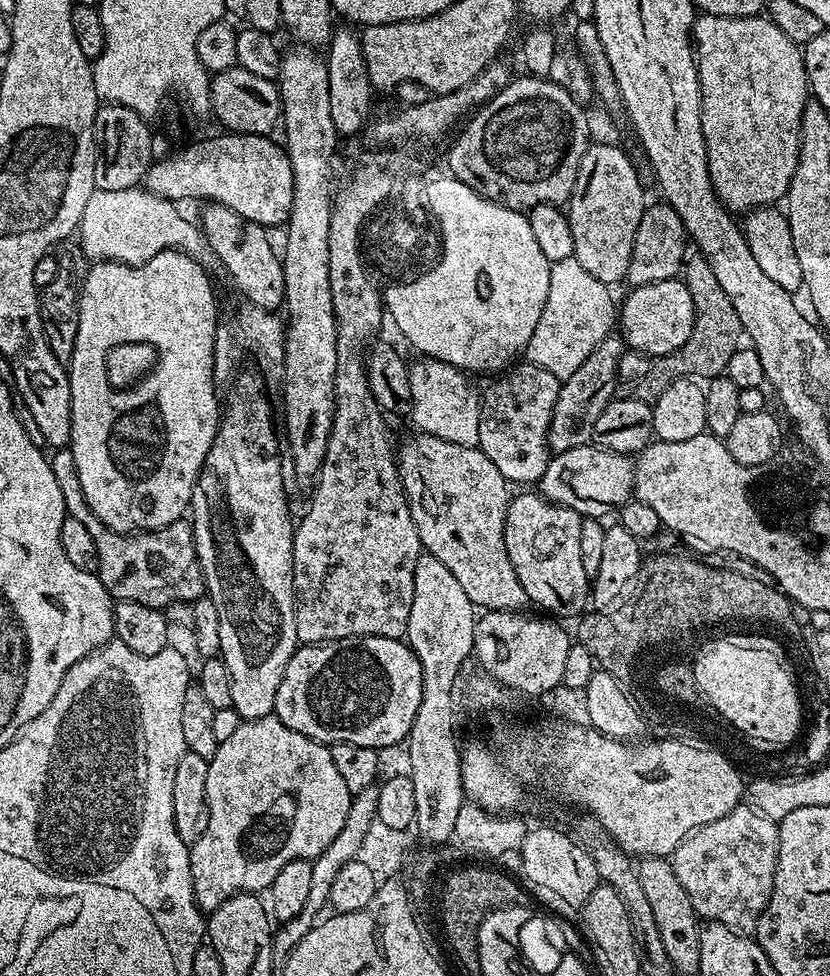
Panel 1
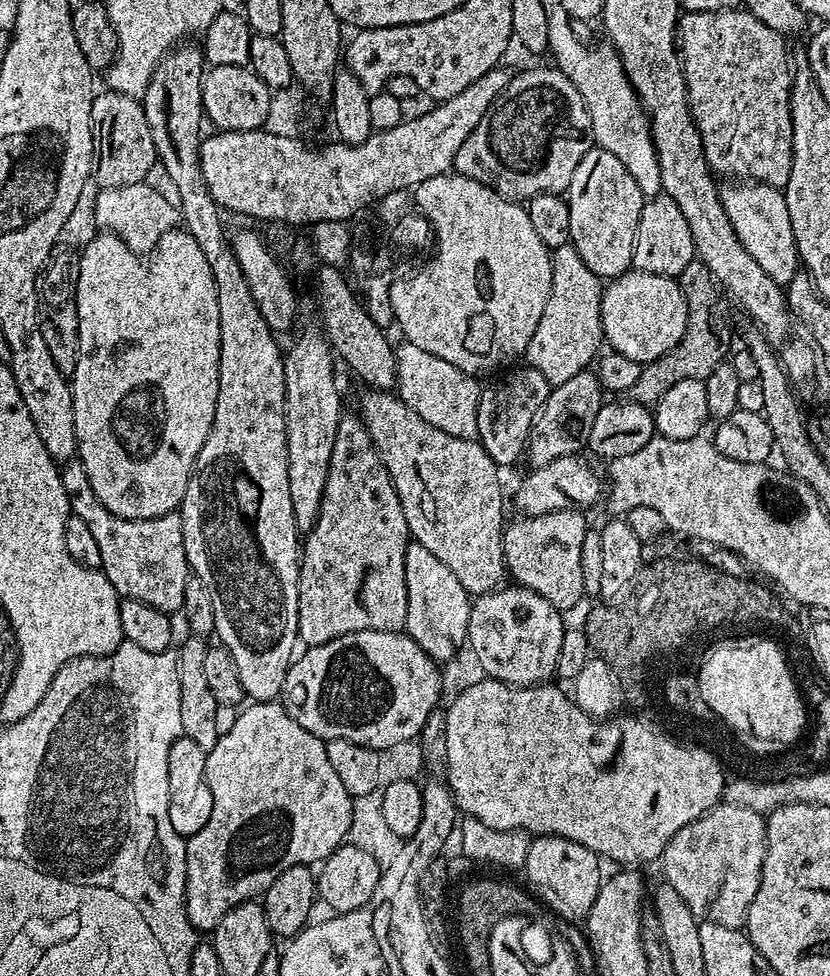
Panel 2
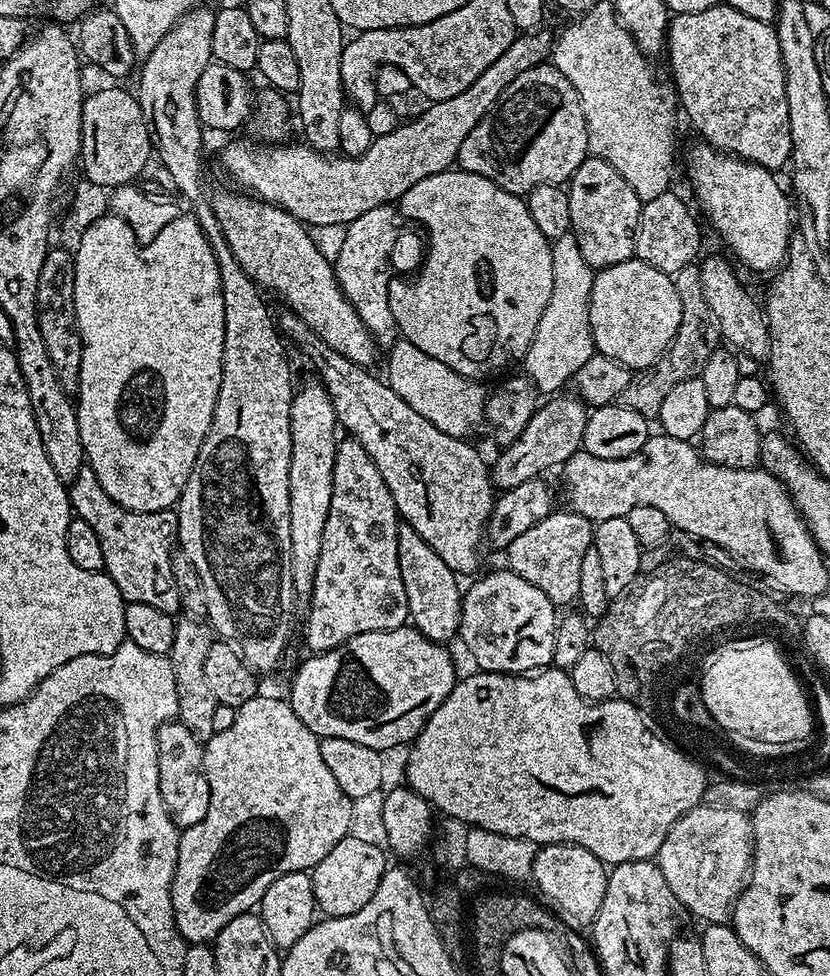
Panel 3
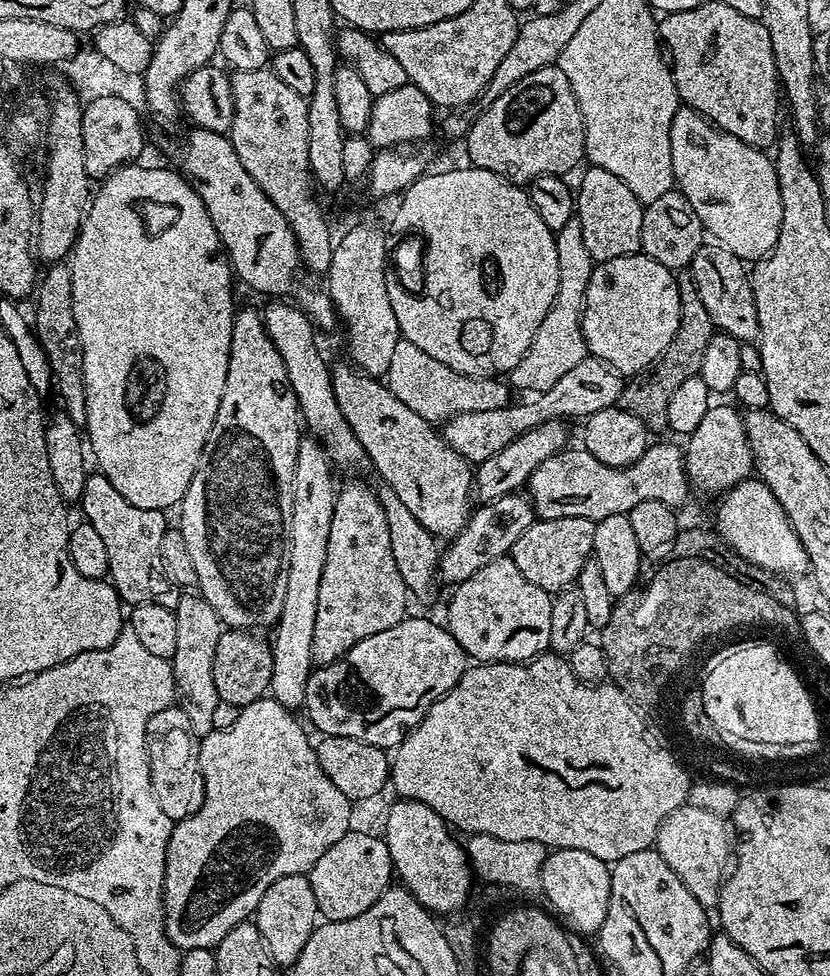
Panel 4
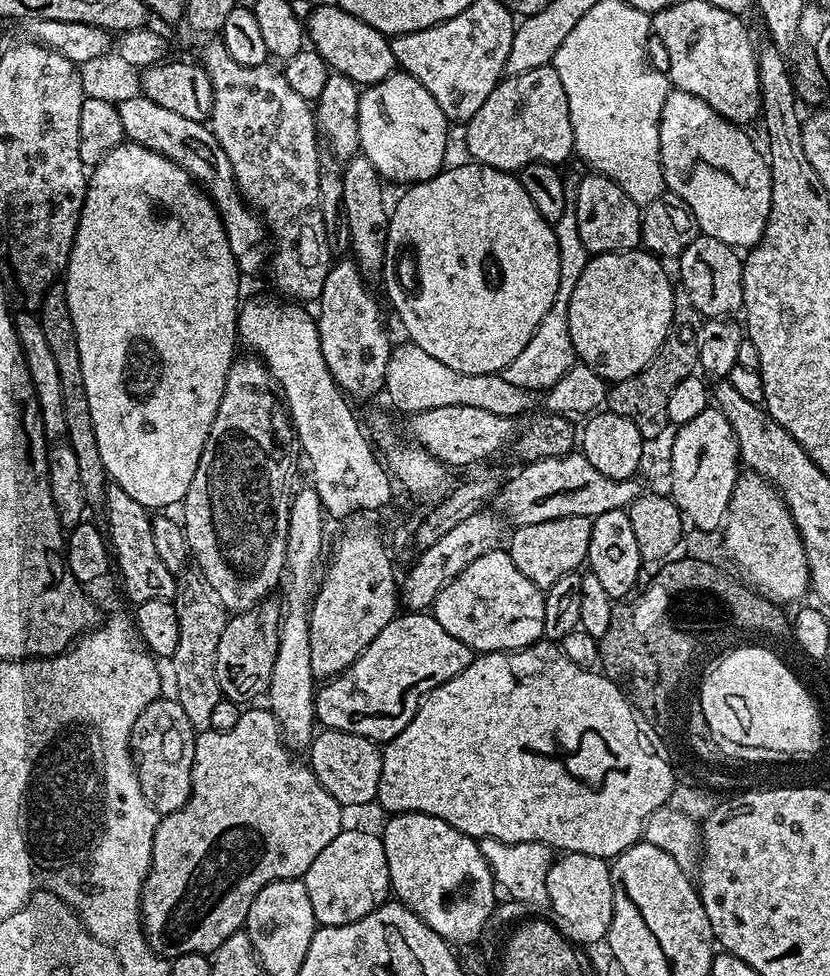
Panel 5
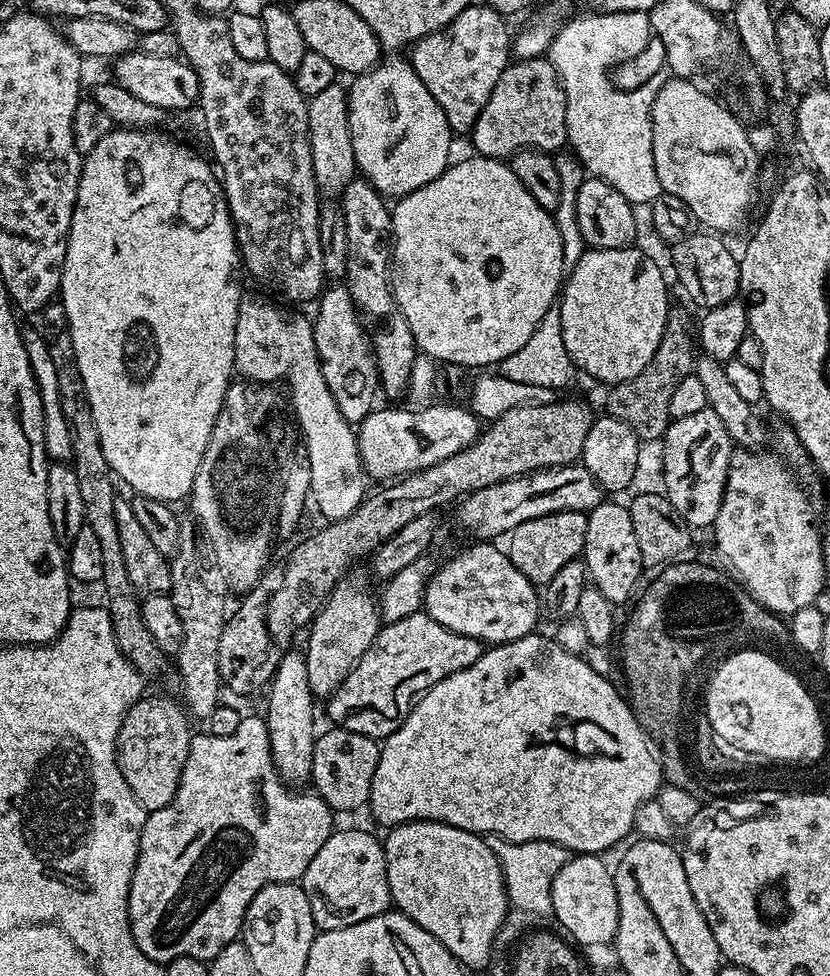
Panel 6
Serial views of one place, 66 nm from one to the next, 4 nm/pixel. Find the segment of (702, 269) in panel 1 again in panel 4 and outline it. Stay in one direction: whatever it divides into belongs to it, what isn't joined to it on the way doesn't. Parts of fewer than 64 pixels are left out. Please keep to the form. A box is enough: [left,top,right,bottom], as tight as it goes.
[618,274,714,433]

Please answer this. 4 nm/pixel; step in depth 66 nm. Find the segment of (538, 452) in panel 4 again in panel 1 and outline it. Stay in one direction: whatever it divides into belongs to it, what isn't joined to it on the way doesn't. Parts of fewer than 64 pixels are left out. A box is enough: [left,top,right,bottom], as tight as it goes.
[547,334,626,453]

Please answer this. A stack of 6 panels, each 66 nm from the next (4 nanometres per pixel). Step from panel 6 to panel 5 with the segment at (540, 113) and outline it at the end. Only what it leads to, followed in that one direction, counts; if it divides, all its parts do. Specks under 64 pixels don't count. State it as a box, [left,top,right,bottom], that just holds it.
[464,64,574,173]

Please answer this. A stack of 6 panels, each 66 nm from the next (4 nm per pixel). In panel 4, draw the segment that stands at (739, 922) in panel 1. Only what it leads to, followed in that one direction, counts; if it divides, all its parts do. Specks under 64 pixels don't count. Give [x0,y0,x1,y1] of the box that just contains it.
[654,802,734,906]

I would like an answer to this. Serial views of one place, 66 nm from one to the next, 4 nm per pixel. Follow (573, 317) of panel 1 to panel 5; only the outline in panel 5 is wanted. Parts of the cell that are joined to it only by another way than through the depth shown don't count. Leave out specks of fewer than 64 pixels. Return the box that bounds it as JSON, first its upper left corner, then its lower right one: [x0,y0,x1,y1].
[502,175,590,394]

